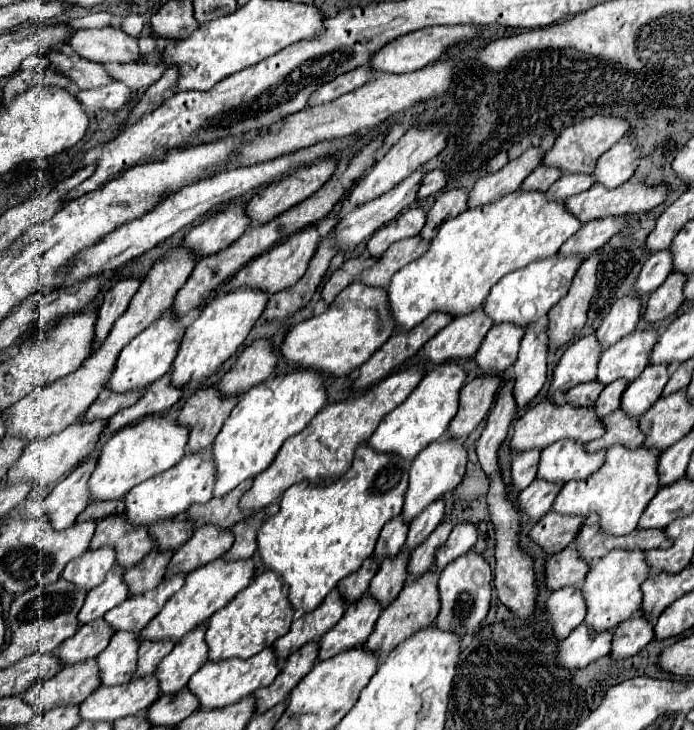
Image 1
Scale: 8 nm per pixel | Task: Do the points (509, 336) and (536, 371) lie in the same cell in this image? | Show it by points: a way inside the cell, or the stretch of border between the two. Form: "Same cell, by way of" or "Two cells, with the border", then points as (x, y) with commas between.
Two cells, with the border (512, 368), (514, 366), (514, 363), (516, 362), (516, 359), (518, 358), (520, 345), (523, 336), (526, 334), (528, 327)

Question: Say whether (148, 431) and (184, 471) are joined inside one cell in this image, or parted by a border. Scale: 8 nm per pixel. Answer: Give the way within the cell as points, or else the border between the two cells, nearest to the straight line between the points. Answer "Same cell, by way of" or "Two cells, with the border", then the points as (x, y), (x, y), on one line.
Two cells, with the border (142, 484), (146, 482), (146, 479), (154, 478), (156, 475), (170, 470), (170, 467), (174, 467), (187, 453), (187, 450)

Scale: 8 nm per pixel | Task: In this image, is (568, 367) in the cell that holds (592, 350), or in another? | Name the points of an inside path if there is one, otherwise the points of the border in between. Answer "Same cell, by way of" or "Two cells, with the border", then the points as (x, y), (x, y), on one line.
Same cell, by way of (576, 351)

